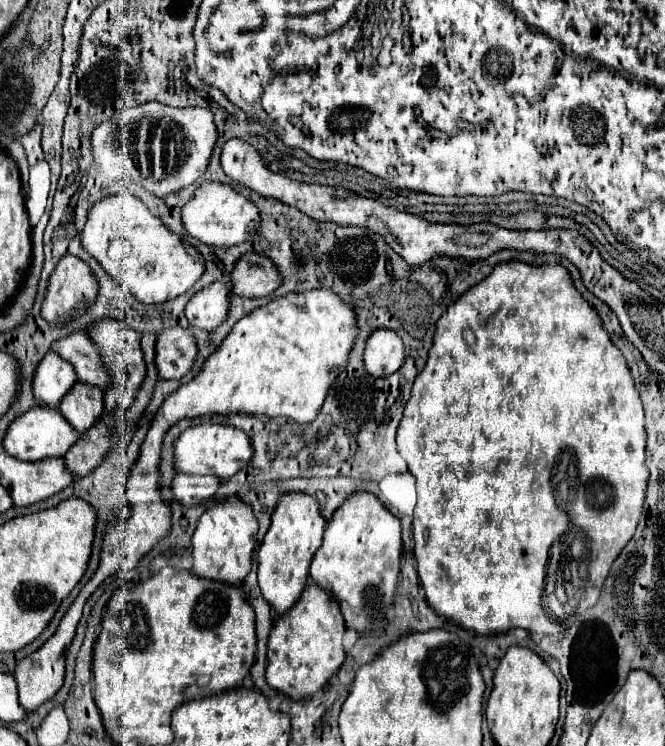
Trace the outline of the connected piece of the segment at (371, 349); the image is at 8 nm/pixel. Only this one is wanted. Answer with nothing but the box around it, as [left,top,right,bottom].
[365,331,405,377]

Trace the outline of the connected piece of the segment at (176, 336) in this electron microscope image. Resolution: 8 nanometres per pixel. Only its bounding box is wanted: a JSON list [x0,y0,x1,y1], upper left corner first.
[157,327,197,379]

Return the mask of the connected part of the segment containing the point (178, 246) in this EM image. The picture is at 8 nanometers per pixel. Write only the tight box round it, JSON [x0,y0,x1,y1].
[81,193,205,303]

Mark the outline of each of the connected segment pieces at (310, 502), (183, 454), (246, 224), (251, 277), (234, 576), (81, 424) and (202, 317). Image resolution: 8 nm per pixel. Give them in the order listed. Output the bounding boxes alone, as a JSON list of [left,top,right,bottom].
[[257,495,325,615],[175,425,253,479],[181,181,261,247],[231,251,283,297],[191,497,257,585],[59,383,103,433],[185,281,231,331]]

